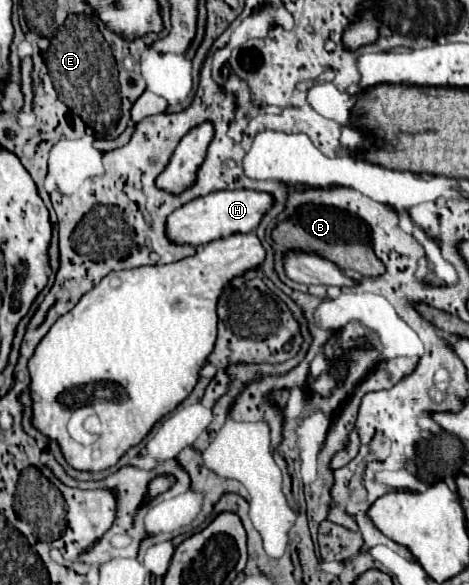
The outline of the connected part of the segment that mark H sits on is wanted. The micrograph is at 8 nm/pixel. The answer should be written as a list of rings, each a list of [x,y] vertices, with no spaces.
[[[221,190],[203,198],[195,198],[167,216],[165,236],[173,244],[189,244],[193,248],[205,246],[213,240],[233,236],[237,232],[247,234],[259,226],[261,216],[271,208],[271,196],[255,190]]]

